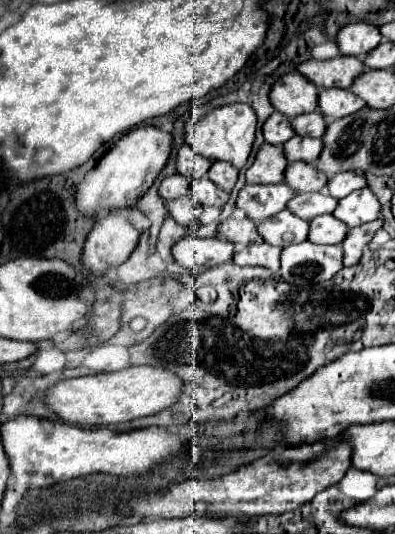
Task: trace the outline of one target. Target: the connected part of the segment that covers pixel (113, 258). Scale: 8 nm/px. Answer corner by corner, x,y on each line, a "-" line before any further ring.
131,206
109,210
89,232
83,248
83,264
93,276
103,274
107,266
123,264
139,244
141,230
129,222
131,212

